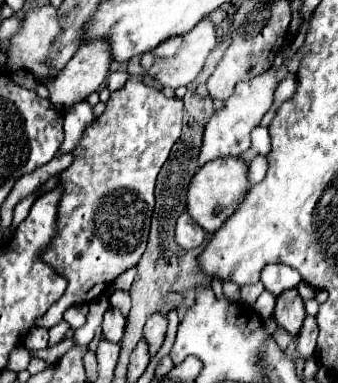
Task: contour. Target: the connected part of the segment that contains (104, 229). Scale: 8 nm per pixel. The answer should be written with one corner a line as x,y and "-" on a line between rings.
131,75
123,89
111,93
105,113
83,131
79,143
71,151
73,163
59,175
59,187
63,189
63,195
57,209
57,237
53,237
47,249
41,253
41,259
47,261
47,265
51,265
57,273
61,273
69,285
63,297
35,321
37,327
49,329
57,325
63,319
67,307
95,301
123,271
139,263
147,247
149,221
155,205
155,179
167,161
173,143
181,135
181,119
183,101
179,97
165,97
161,91
143,85
141,75

